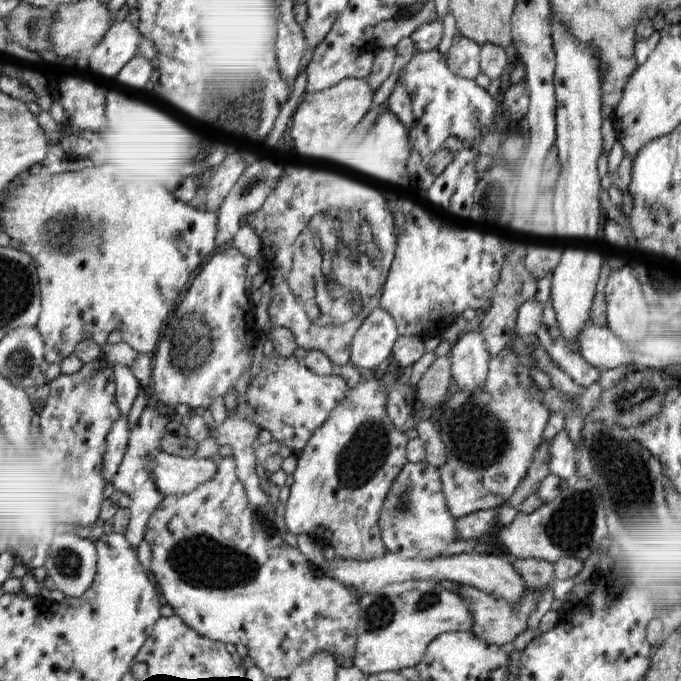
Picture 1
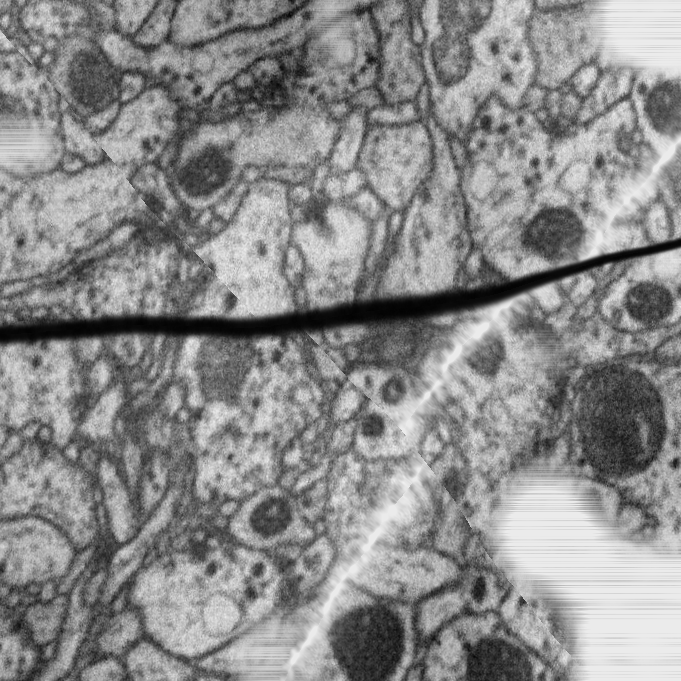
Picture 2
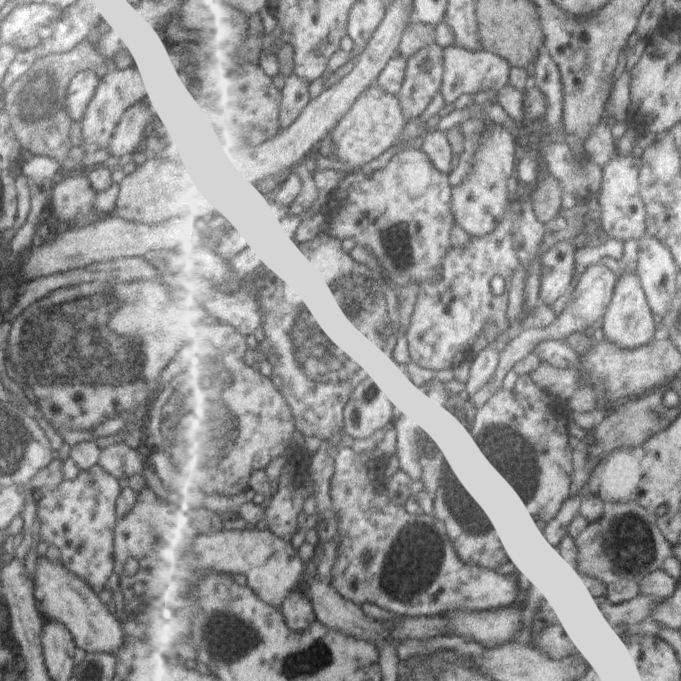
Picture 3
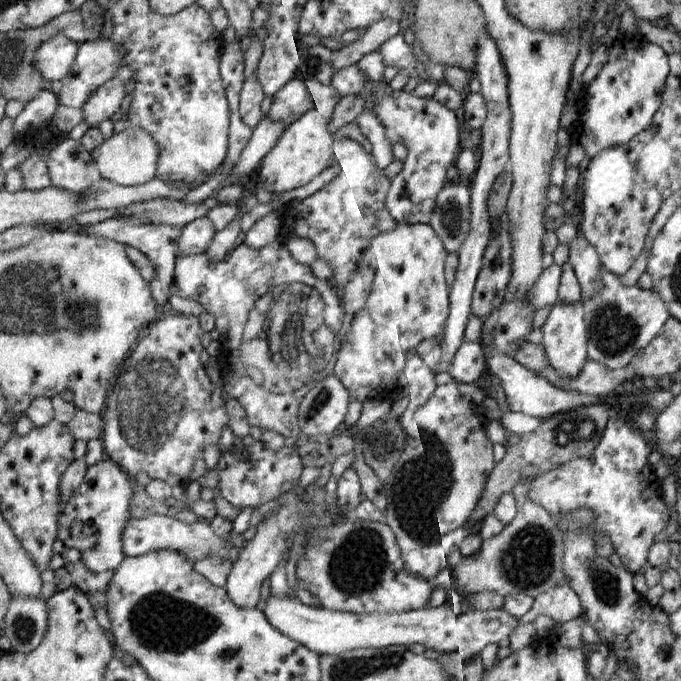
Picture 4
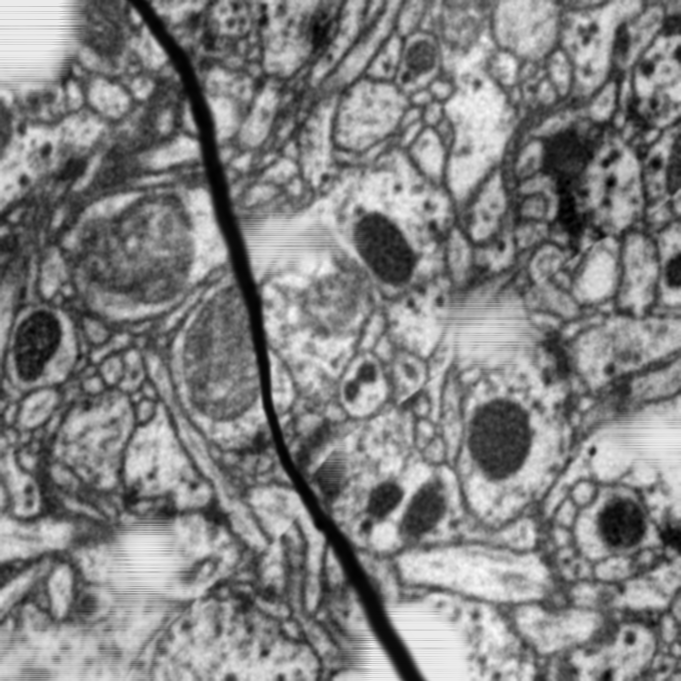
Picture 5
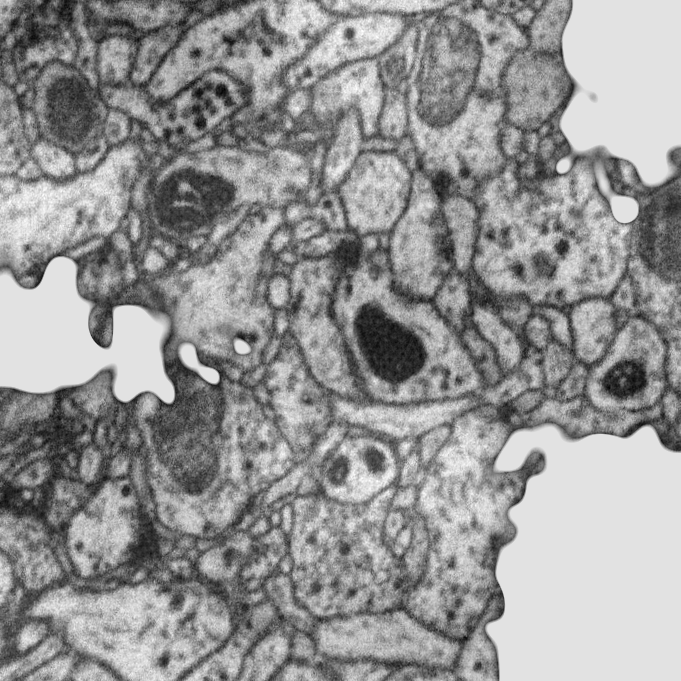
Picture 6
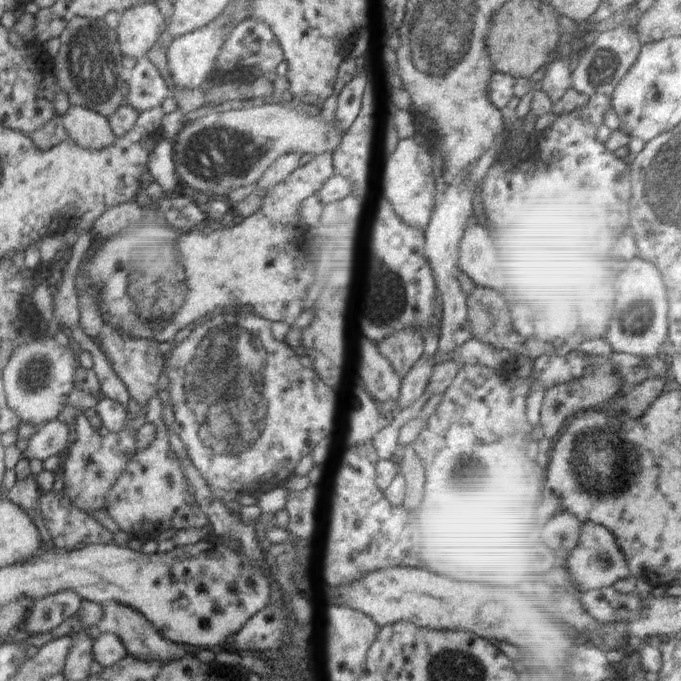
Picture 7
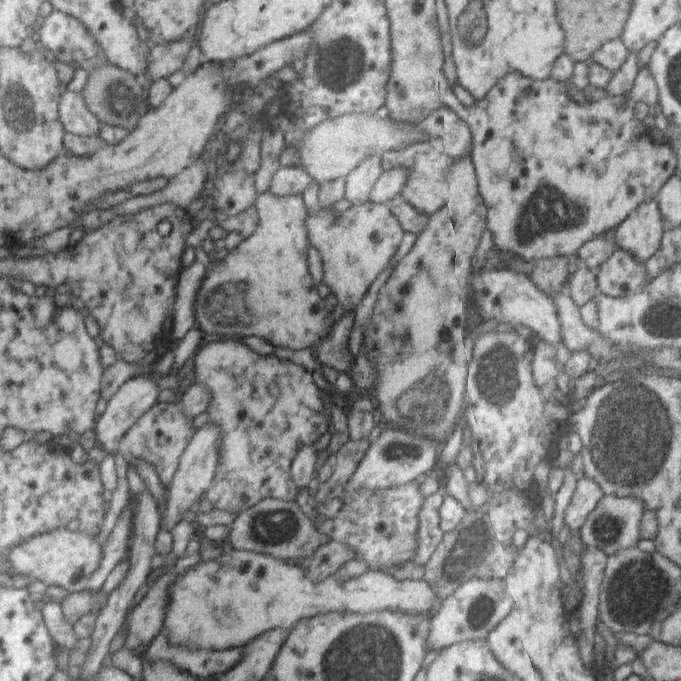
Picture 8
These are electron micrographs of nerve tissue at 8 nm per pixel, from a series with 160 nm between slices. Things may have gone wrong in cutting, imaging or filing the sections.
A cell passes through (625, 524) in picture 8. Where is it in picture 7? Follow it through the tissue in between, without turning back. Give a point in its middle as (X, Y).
(560, 535)

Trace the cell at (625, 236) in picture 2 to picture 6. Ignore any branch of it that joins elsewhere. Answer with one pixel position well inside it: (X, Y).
(594, 325)

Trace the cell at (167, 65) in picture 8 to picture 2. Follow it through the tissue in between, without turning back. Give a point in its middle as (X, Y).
(157, 29)

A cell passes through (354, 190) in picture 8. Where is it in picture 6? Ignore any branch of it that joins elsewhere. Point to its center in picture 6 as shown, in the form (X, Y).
(349, 142)

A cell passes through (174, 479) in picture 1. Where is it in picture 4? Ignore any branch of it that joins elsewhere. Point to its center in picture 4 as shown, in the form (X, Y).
(151, 534)

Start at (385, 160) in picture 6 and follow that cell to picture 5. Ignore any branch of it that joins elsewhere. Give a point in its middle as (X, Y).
(370, 111)

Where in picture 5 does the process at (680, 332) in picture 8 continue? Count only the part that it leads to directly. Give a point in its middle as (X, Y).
(680, 252)

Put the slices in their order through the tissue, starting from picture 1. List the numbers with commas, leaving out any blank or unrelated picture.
1, 4, 3, 5, 7, 6, 2, 8

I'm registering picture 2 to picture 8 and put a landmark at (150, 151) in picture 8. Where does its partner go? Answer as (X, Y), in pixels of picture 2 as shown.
(133, 141)

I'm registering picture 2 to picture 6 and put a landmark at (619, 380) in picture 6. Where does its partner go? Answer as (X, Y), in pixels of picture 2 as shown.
(640, 297)

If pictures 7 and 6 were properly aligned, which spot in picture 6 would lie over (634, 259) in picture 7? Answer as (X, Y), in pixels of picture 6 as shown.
(624, 312)

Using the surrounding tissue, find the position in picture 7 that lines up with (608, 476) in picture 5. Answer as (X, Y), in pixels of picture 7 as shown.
(575, 512)

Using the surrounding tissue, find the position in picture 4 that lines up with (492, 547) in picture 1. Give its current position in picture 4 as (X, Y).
(437, 610)

